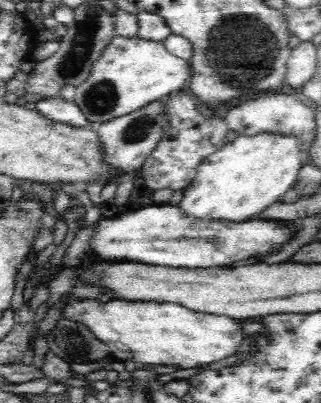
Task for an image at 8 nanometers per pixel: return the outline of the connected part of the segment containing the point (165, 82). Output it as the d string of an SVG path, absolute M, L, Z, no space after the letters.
M116 35L93 65L87 81L76 87L73 101L98 126L183 89L191 75L187 60L173 55L164 42L141 39L138 35L132 38Z

